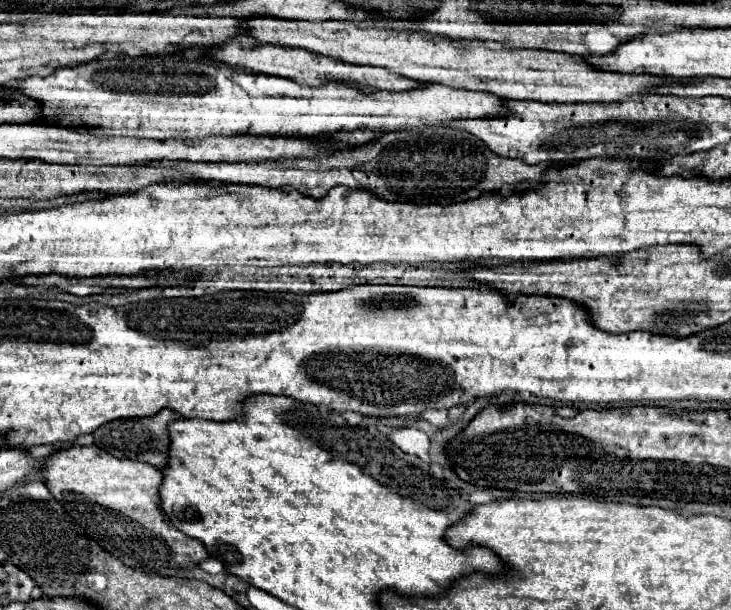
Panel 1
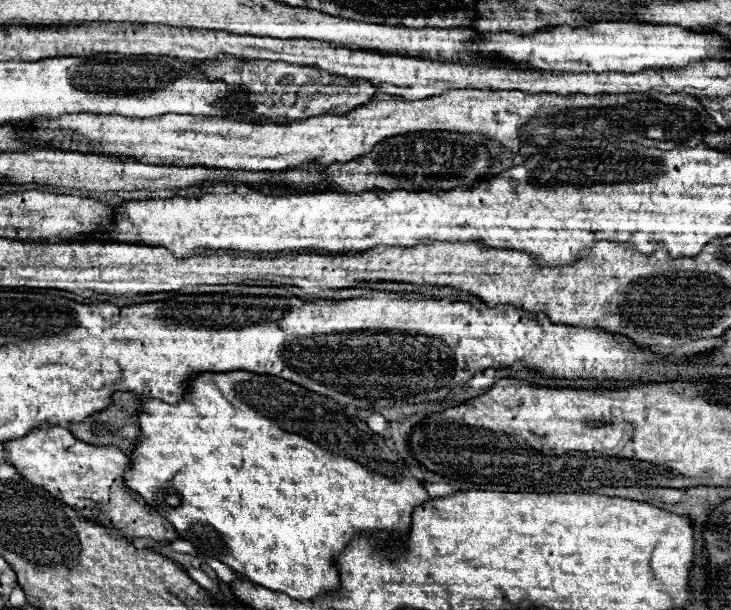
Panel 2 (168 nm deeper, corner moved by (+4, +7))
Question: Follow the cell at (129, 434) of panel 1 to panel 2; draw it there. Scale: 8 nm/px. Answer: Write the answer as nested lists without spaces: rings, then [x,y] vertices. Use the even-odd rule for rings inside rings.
[[[116,391],[112,395],[110,407],[86,417],[80,423],[70,423],[68,429],[80,441],[92,445],[114,445],[128,453],[138,437],[138,429],[134,423],[138,405],[140,403],[134,393]]]

